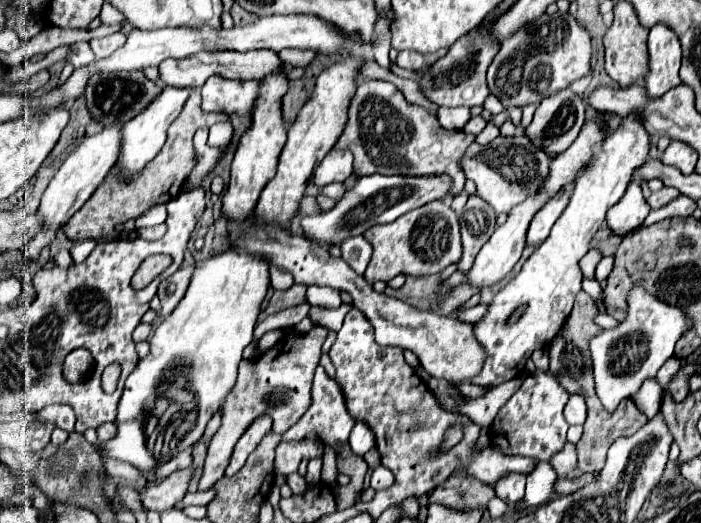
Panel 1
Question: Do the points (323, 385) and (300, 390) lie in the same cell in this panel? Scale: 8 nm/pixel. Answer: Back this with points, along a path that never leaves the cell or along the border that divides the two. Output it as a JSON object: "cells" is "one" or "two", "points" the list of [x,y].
{"cells":"two","points":[[282,435],[291,426],[294,426],[311,407],[312,385],[316,369],[319,365]]}

